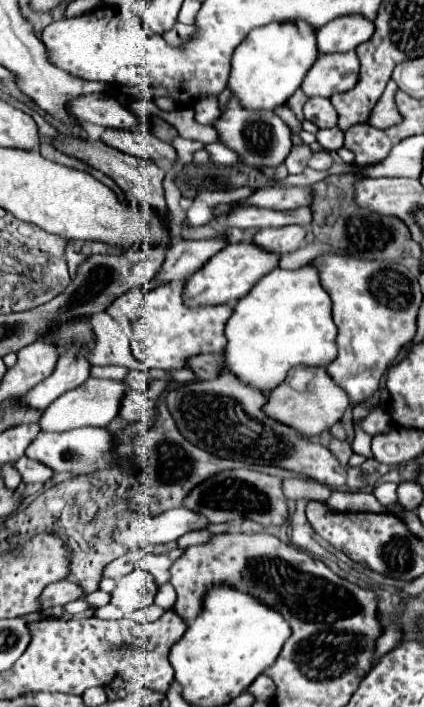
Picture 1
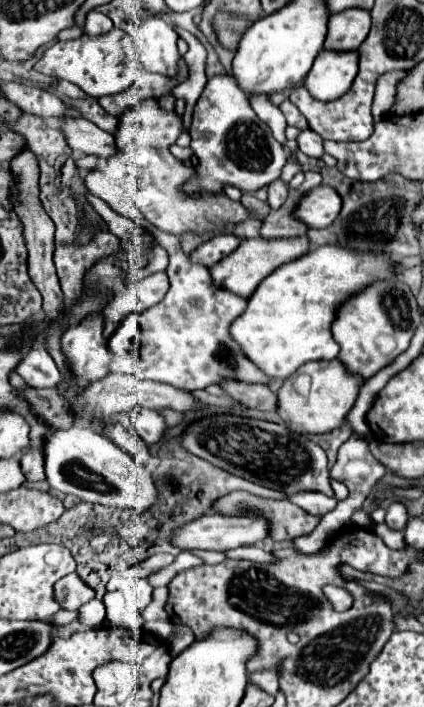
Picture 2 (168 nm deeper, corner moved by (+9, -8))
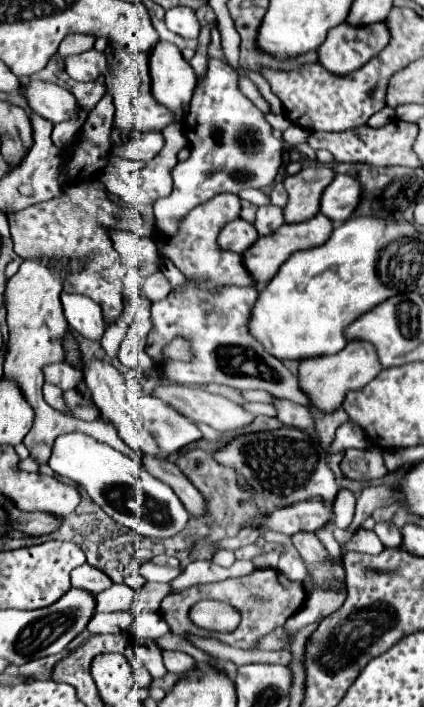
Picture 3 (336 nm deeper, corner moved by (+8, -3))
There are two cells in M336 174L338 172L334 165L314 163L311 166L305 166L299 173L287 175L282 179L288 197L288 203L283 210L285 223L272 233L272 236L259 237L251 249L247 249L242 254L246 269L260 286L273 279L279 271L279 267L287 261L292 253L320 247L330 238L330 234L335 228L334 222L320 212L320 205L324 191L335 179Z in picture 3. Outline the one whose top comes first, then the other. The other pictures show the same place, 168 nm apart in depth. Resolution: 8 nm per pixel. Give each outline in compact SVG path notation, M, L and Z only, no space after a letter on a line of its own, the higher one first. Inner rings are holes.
M314 163L282 179L288 197L283 210L284 222L302 223L315 217L320 212L321 197L336 174L334 165Z
M322 212L316 213L315 217L302 221L302 223L284 223L276 232L272 233L272 236L259 237L251 249L247 249L242 254L244 265L256 283L259 283L260 286L265 285L273 279L277 271L279 271L279 267L287 261L292 253L320 247L330 238L334 228L334 222L325 217Z

